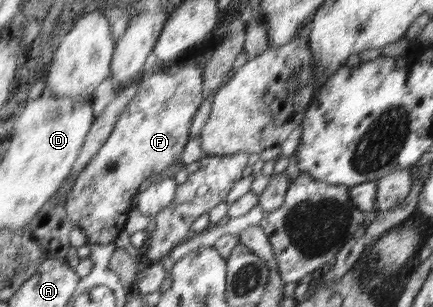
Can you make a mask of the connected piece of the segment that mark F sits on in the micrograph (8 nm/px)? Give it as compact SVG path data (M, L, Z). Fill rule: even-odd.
M192 61L187 66L173 68L173 72L171 70L157 72L143 80L143 88L137 91L133 100L121 113L107 142L101 146L101 149L66 190L69 192L65 203L67 218L70 218L75 226L81 228L86 242L91 244L113 243L124 229L128 213L134 207L134 201L140 189L152 180L153 175L160 174L165 168L175 164L177 158L180 158L189 139L191 120L204 100L203 83L201 66L195 66Z

